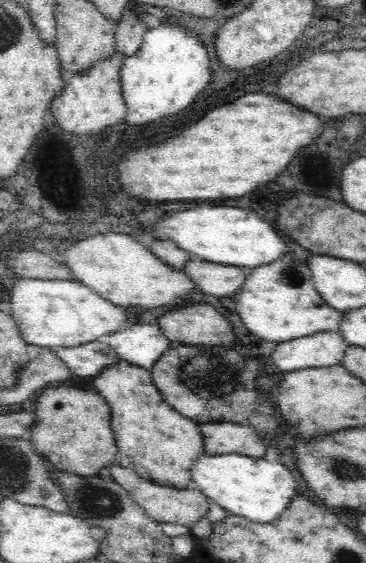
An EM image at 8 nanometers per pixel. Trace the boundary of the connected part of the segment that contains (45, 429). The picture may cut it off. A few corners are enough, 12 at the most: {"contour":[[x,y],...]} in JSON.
{"contour":[[65,382],[40,388],[26,438],[92,477],[120,456],[110,407]]}

